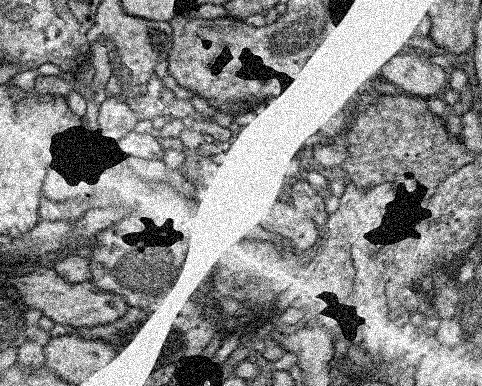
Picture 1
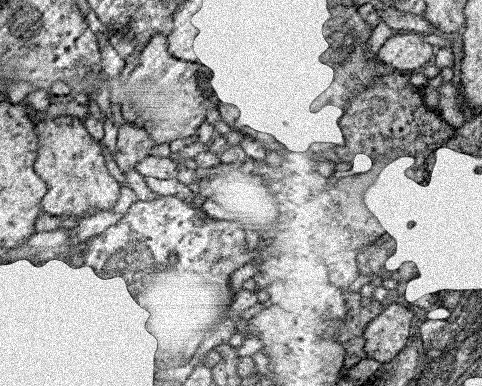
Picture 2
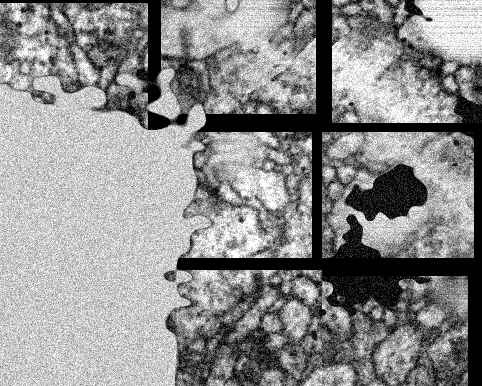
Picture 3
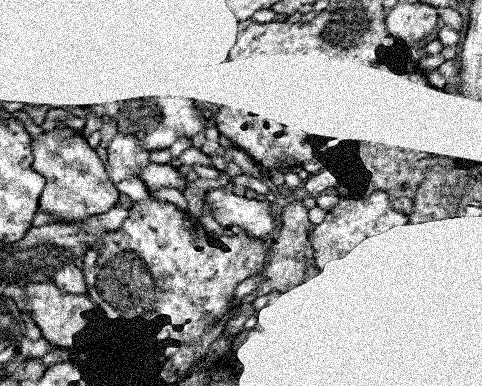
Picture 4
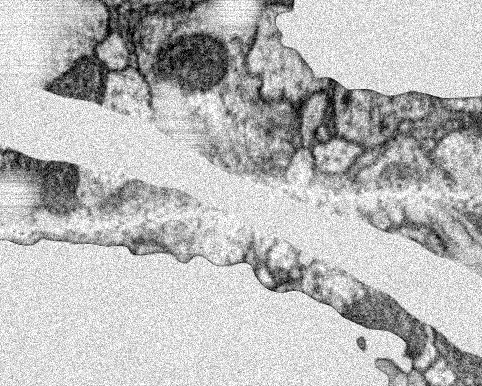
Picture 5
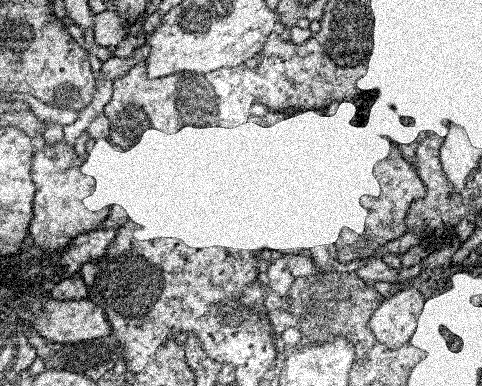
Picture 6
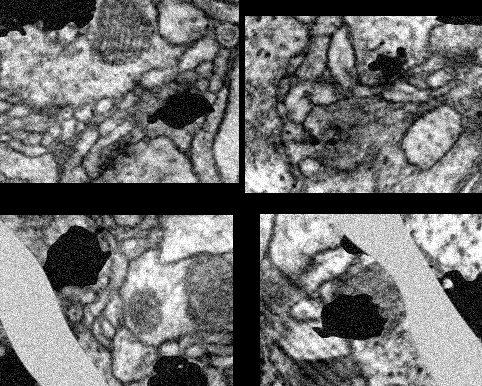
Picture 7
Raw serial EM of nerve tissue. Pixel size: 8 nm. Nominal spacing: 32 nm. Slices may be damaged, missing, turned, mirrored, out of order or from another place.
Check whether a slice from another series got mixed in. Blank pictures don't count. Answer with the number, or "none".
5

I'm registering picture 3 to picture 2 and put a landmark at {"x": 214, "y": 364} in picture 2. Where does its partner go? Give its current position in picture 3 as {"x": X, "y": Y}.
{"x": 238, "y": 359}

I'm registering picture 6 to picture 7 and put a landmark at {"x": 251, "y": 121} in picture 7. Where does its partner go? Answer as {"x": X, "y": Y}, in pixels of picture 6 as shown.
{"x": 233, "y": 292}

